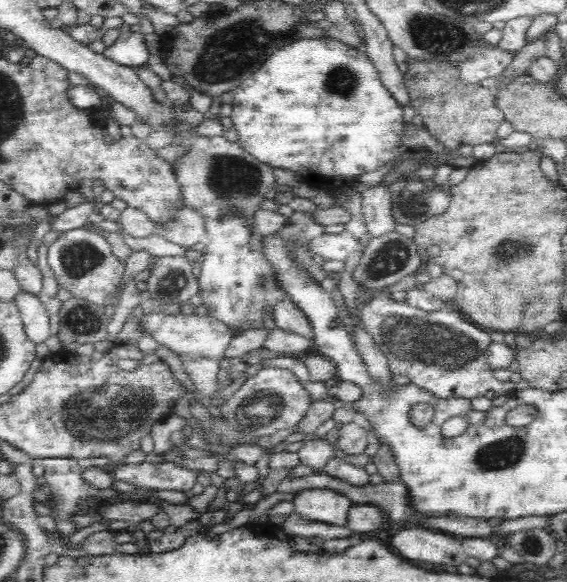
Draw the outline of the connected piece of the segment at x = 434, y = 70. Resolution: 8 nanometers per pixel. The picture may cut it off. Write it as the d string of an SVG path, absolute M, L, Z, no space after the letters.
M407 59L408 70L404 85L408 89L410 104L423 118L423 126L447 150L460 146L495 143L498 127L505 121L496 106L495 92L485 86L468 85L459 79L459 68L448 63Z

